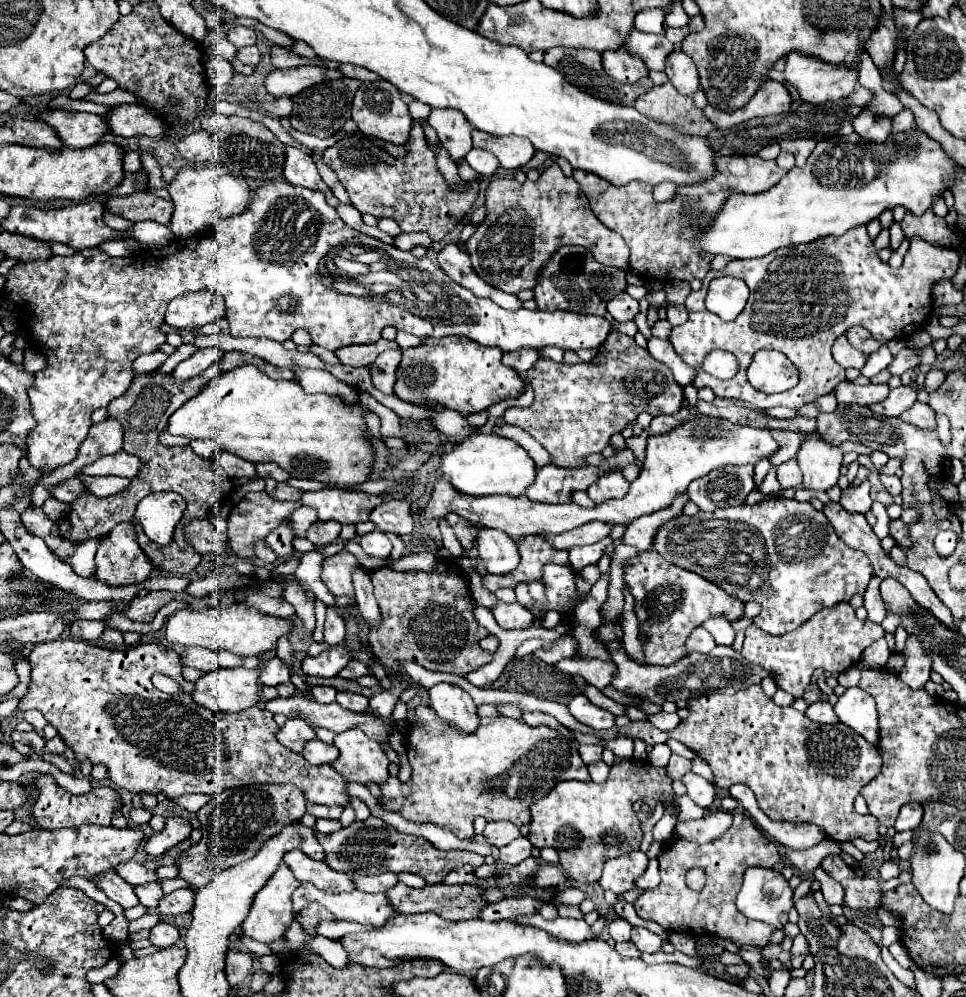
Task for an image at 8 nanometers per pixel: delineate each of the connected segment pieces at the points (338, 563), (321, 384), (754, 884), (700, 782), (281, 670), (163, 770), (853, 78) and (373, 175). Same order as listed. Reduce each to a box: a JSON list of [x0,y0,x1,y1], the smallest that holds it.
[[321,551,361,595],[293,367,359,403],[737,867,793,929],[683,773,715,809],[259,657,291,687],[19,639,349,805],[785,51,857,105],[321,121,479,241]]

